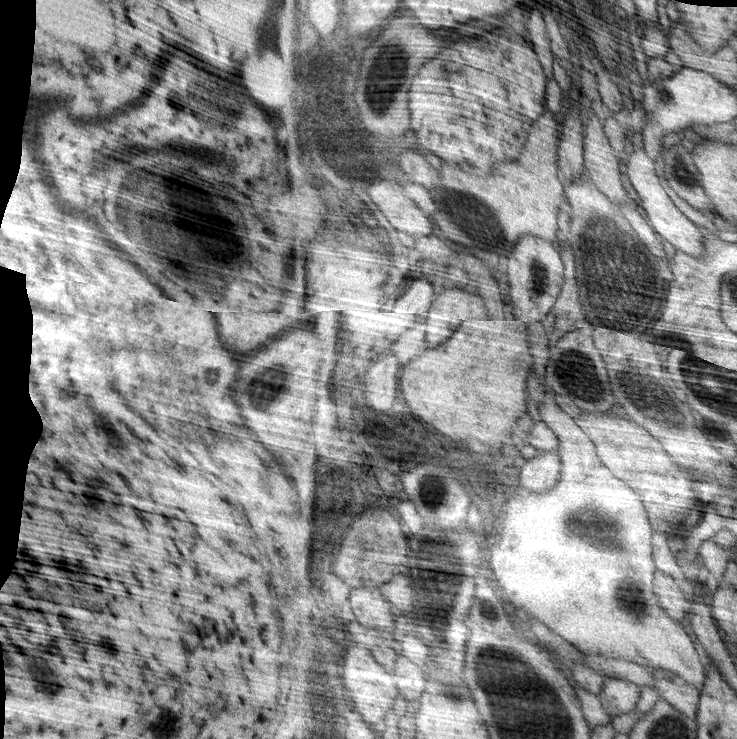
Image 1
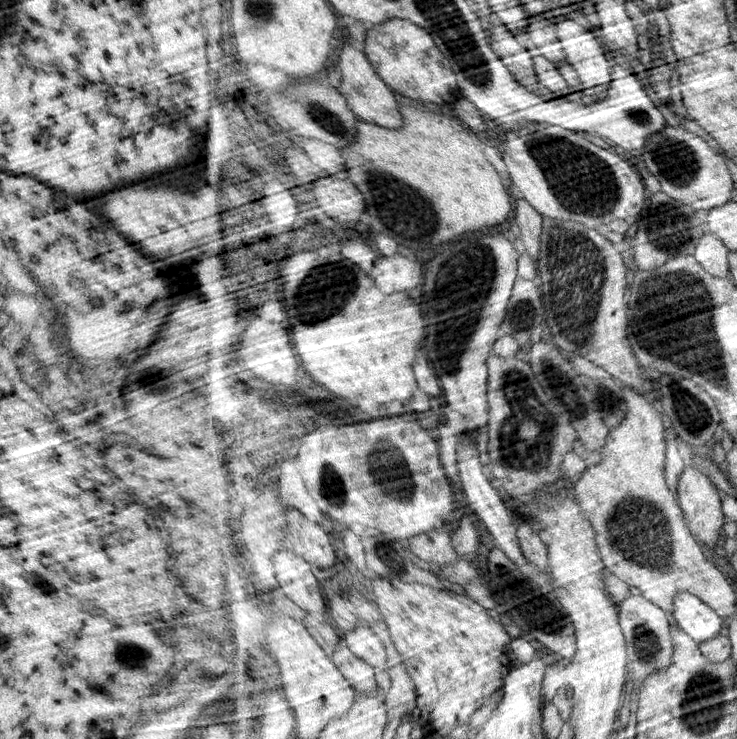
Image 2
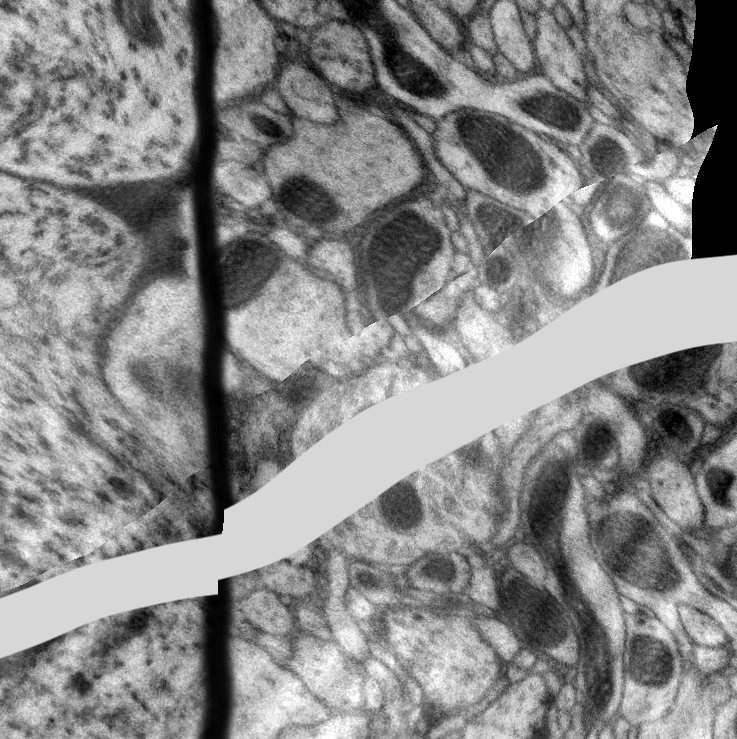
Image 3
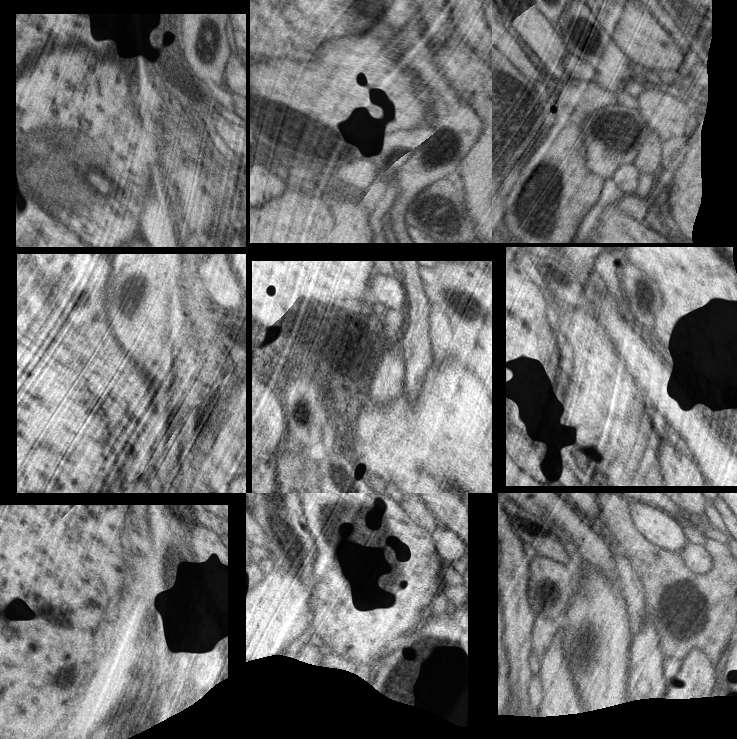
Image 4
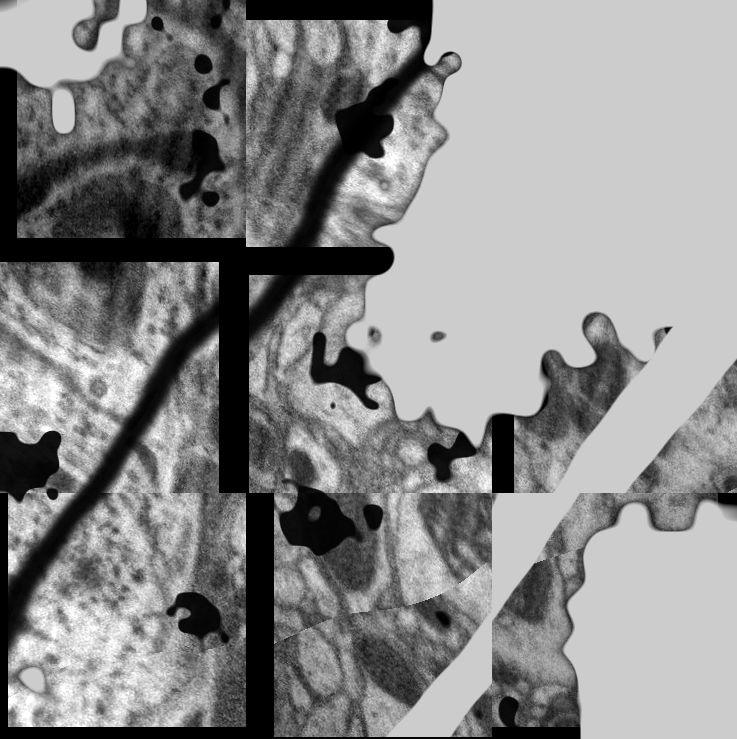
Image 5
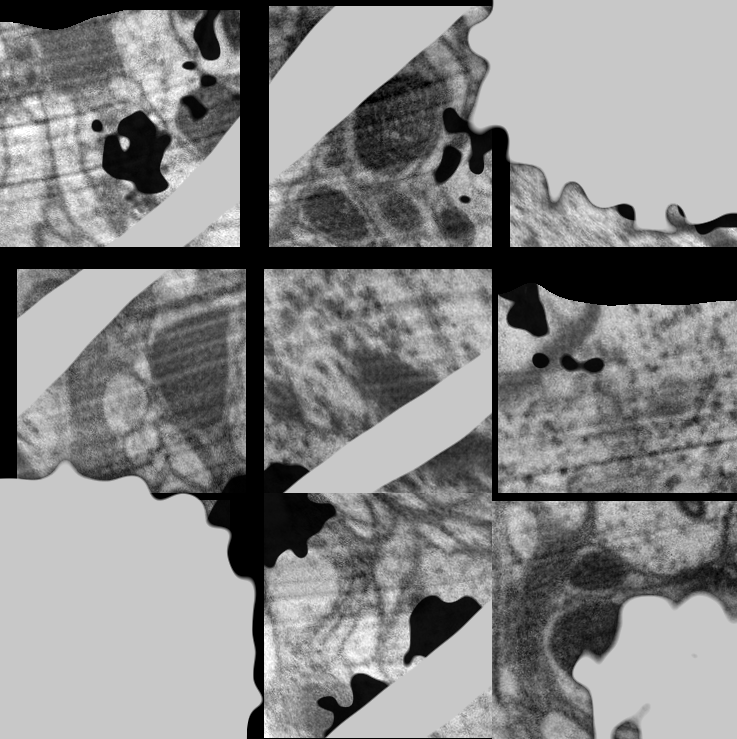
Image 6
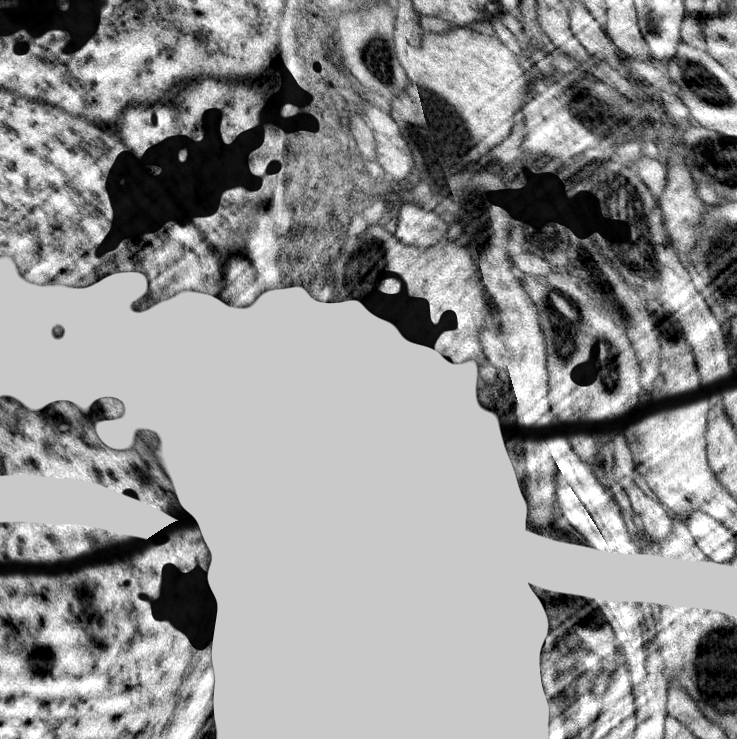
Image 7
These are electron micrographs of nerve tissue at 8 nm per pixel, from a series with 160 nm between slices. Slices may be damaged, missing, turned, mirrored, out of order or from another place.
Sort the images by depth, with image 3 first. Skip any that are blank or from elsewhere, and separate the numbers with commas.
3, 2, 7, 4, 1, 5, 6

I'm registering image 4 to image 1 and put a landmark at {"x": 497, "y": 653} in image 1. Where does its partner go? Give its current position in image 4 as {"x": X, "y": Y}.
{"x": 331, "y": 519}

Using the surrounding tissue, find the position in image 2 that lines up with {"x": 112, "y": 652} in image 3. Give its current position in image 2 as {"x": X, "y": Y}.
{"x": 64, "y": 635}

